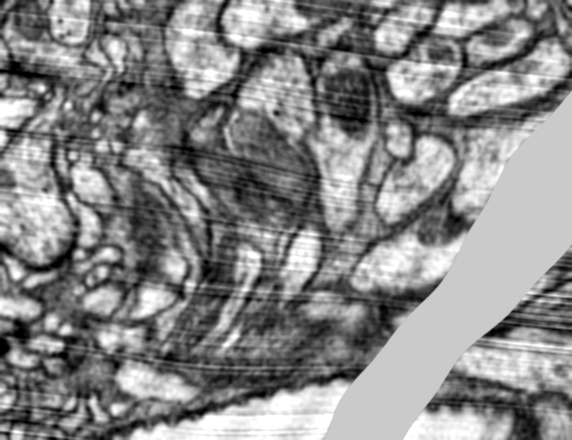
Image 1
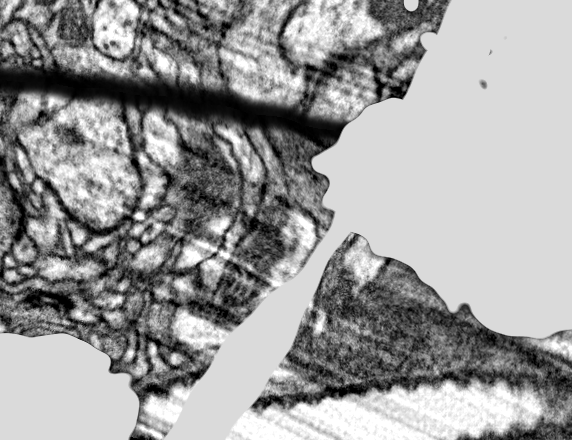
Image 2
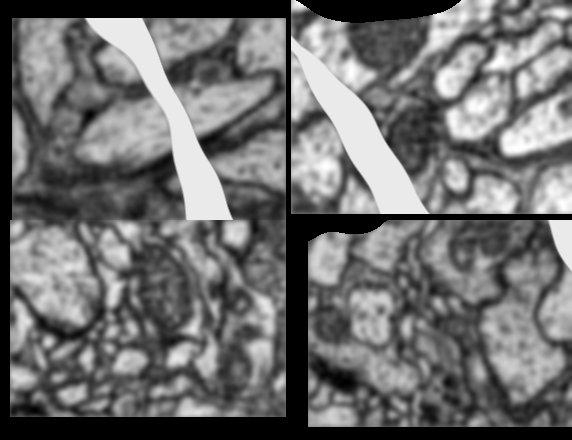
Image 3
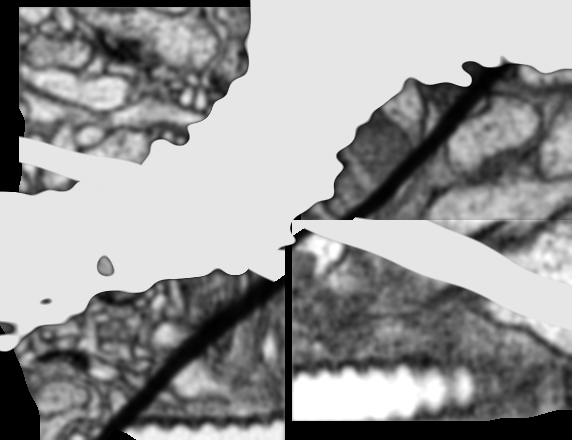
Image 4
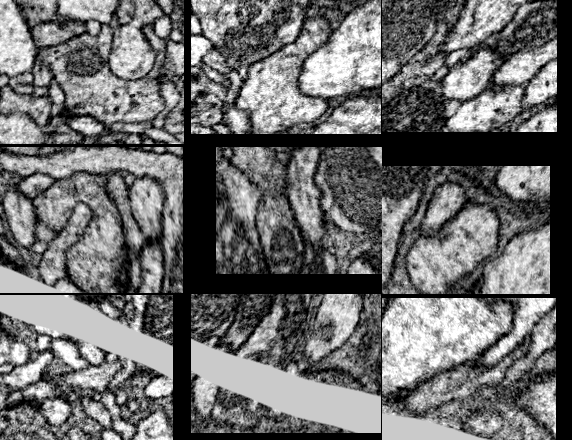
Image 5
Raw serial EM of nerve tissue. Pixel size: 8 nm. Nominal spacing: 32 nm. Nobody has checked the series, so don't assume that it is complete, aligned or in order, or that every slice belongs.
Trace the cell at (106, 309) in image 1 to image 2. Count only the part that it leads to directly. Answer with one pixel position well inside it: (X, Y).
(149, 258)

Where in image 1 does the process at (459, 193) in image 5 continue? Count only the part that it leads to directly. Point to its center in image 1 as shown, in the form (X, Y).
(400, 135)

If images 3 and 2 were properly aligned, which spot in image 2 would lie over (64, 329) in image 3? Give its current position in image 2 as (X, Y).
(93, 225)

